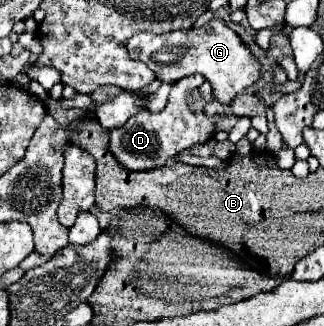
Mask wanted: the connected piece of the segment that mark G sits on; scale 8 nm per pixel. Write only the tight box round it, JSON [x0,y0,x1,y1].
[127,20,265,104]

